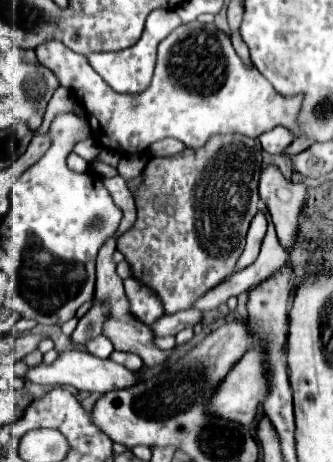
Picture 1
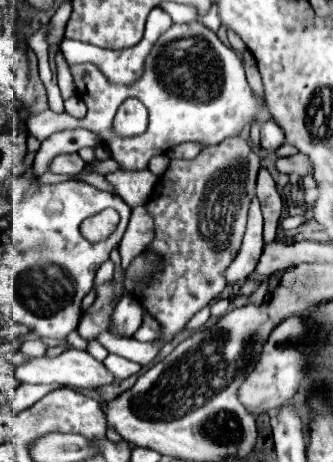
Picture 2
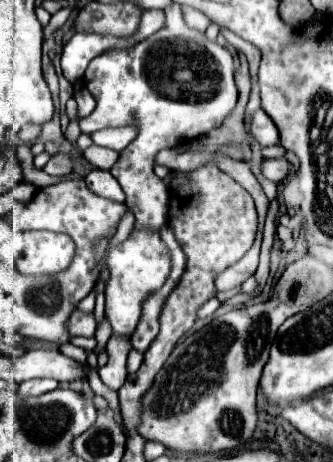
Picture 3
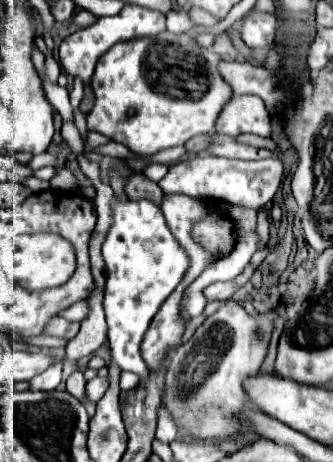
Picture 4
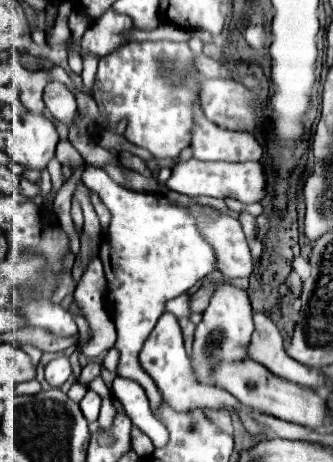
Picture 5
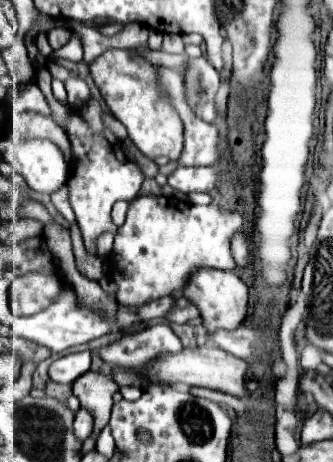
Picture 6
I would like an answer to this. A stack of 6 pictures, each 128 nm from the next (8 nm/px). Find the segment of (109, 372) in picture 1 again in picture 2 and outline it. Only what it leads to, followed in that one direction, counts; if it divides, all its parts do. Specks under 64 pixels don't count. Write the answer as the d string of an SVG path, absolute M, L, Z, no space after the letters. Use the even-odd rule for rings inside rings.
M66 348L56 358L48 358L48 356L32 358L30 362L16 368L16 378L20 382L30 382L30 384L58 384L72 388L102 388L102 386L110 386L116 380L114 374L102 362L94 360L88 352L76 348Z

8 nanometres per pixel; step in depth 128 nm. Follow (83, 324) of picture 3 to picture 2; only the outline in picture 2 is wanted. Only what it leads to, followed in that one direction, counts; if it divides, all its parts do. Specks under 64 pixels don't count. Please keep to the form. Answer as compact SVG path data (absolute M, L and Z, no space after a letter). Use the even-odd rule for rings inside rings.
M104 282L100 286L96 286L96 300L94 304L88 308L88 312L82 314L80 324L78 324L78 332L84 340L92 340L98 338L102 332L112 328L112 312L114 312L114 282Z

